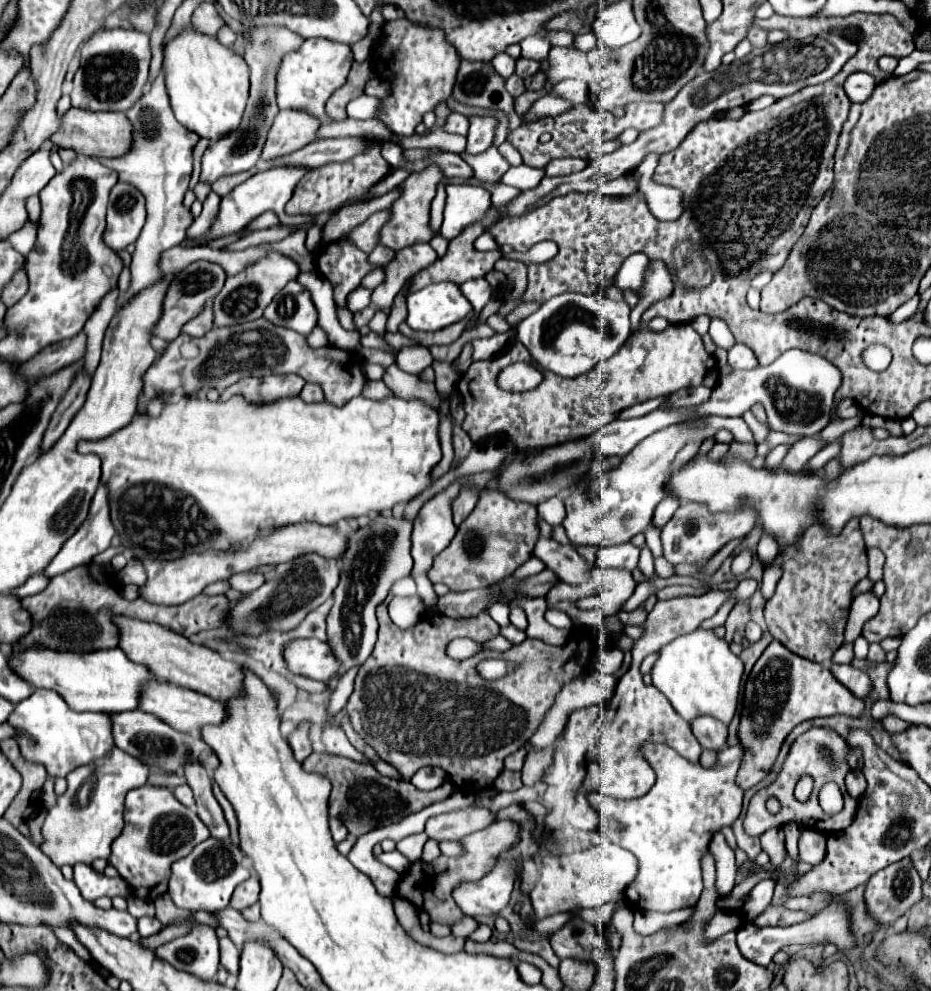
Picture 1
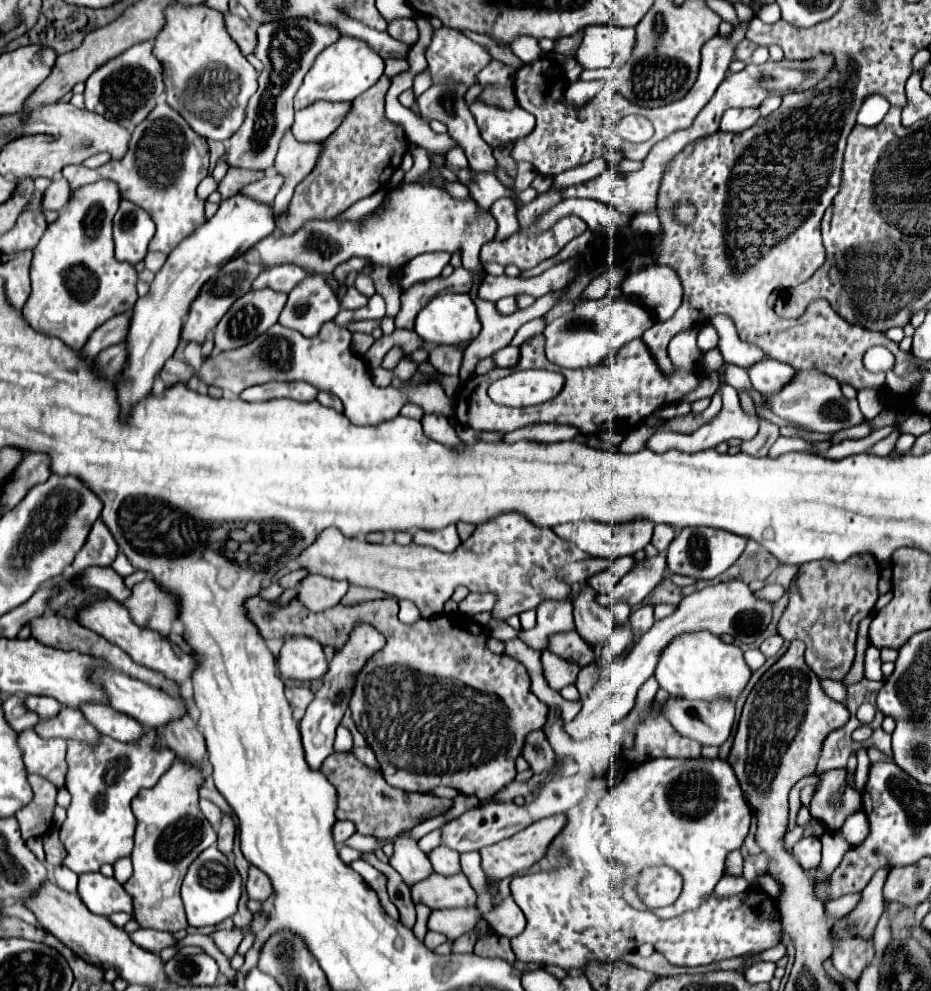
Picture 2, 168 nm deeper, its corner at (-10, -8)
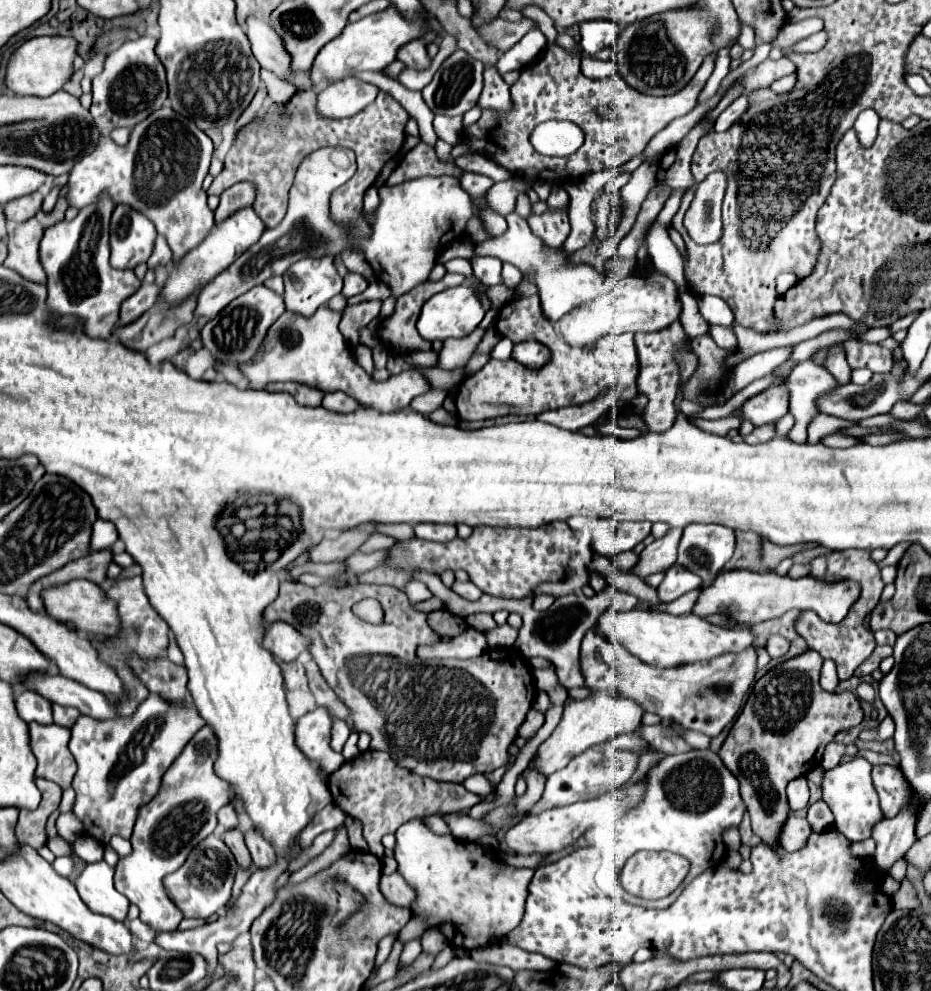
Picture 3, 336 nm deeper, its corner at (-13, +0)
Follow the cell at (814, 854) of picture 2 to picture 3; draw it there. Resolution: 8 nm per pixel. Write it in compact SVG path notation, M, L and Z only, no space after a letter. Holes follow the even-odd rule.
M790 814L780 830L778 846L782 850L798 850L800 846L804 846L804 838L808 838L808 832L812 832L808 820Z

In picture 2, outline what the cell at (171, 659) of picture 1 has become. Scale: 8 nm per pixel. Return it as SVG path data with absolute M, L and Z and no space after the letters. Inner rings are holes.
M109 598L109 600L105 600L105 602L103 602L103 600L101 600L101 602L95 602L95 604L87 606L87 608L83 608L83 610L79 612L77 622L83 624L85 628L97 632L97 634L103 636L105 640L117 644L123 652L127 652L127 654L133 658L133 662L137 662L137 664L141 664L141 666L145 666L145 668L149 668L149 670L155 670L155 672L163 674L167 680L177 682L179 686L181 686L183 682L191 680L191 676L193 676L193 672L195 672L195 668L197 668L197 658L195 658L193 654L183 652L169 636L163 636L161 632L151 630L151 628L141 628L141 626L137 626L137 624L133 622L133 618L129 616L127 608L125 608L123 604L119 604L119 602L115 602L113 598Z

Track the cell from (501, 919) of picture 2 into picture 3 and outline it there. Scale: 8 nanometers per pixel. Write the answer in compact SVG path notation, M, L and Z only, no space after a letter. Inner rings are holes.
M422 820L398 828L394 854L398 874L416 890L412 916L422 920L428 930L438 928L450 946L464 950L490 946L520 924L534 868L500 864L500 854L494 848L460 842L452 834L434 834Z

